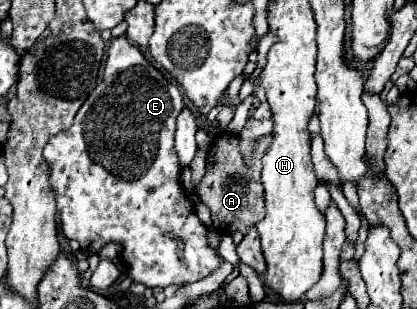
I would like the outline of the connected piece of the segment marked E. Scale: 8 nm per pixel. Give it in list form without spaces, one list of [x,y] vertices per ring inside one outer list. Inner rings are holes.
[[[124,35],[112,39],[110,47],[108,47],[108,57],[106,57],[106,67],[104,67],[104,79],[98,83],[98,87],[90,93],[90,97],[84,101],[84,105],[78,109],[74,123],[70,129],[62,131],[60,135],[54,135],[48,145],[44,147],[44,157],[48,159],[48,165],[52,167],[52,187],[56,191],[56,203],[58,203],[58,213],[62,219],[62,231],[68,239],[76,239],[80,241],[80,249],[84,253],[98,253],[106,243],[116,241],[122,243],[122,259],[124,265],[130,273],[130,277],[138,283],[144,283],[146,287],[168,287],[168,285],[182,285],[182,283],[194,283],[202,277],[206,277],[208,273],[212,273],[214,269],[220,267],[222,259],[220,255],[208,247],[206,243],[206,233],[208,229],[202,225],[202,221],[198,219],[192,201],[186,197],[182,185],[180,185],[180,167],[176,167],[176,149],[174,149],[174,129],[176,129],[176,117],[178,113],[184,109],[184,101],[180,95],[180,89],[168,81],[164,77],[164,73],[160,73],[152,63],[146,61],[146,57],[140,53],[140,49],[136,45],[132,45]],[[184,241],[184,251],[180,251],[178,243]]]

